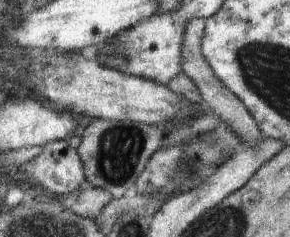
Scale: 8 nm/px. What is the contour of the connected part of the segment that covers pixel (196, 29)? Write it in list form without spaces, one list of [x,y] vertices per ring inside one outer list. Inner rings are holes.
[[[192,18],[192,20],[188,20],[188,24],[181,29],[182,71],[194,81],[194,84],[196,84],[202,96],[203,102],[210,108],[210,111],[232,128],[232,132],[240,138],[241,144],[244,144],[246,148],[248,148],[248,146],[254,146],[254,144],[258,144],[260,140],[264,140],[263,134],[260,132],[258,126],[256,126],[248,109],[226,88],[226,86],[223,86],[216,74],[212,72],[212,68],[210,68],[208,62],[206,62],[201,47],[204,28],[205,19]]]

